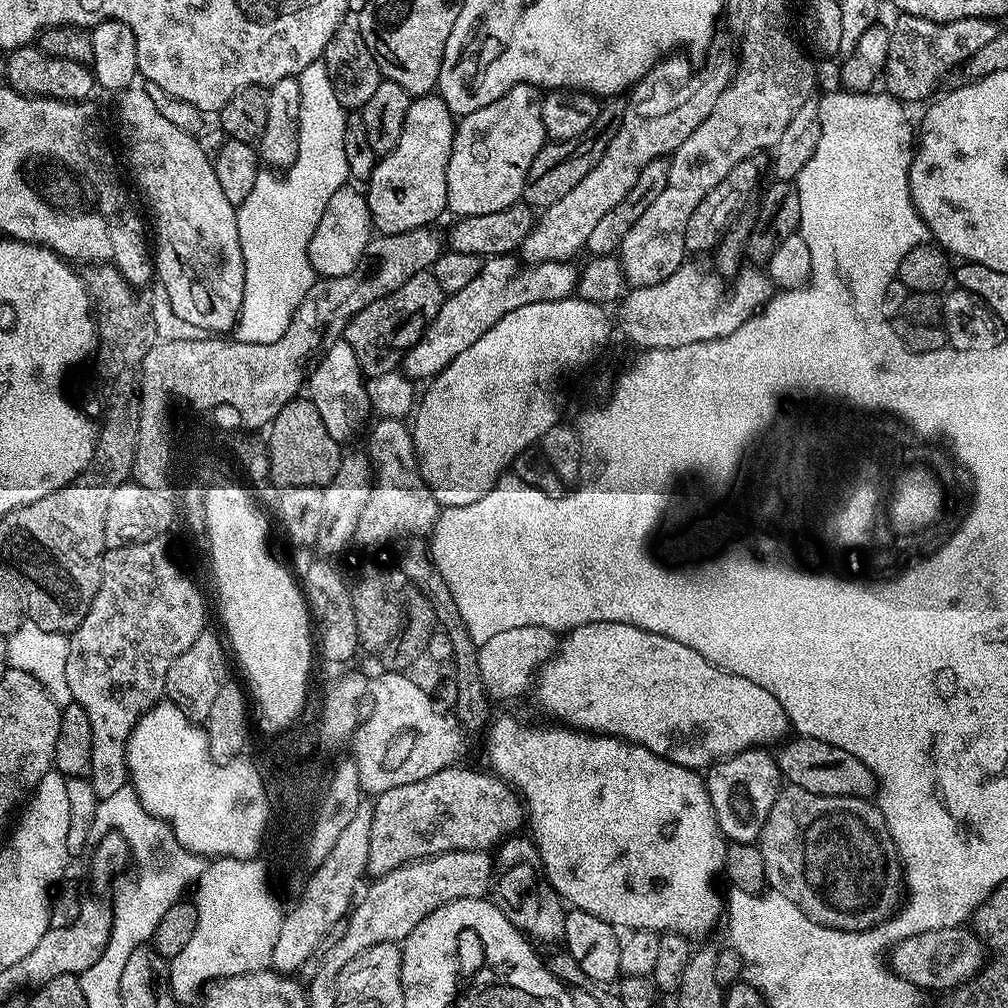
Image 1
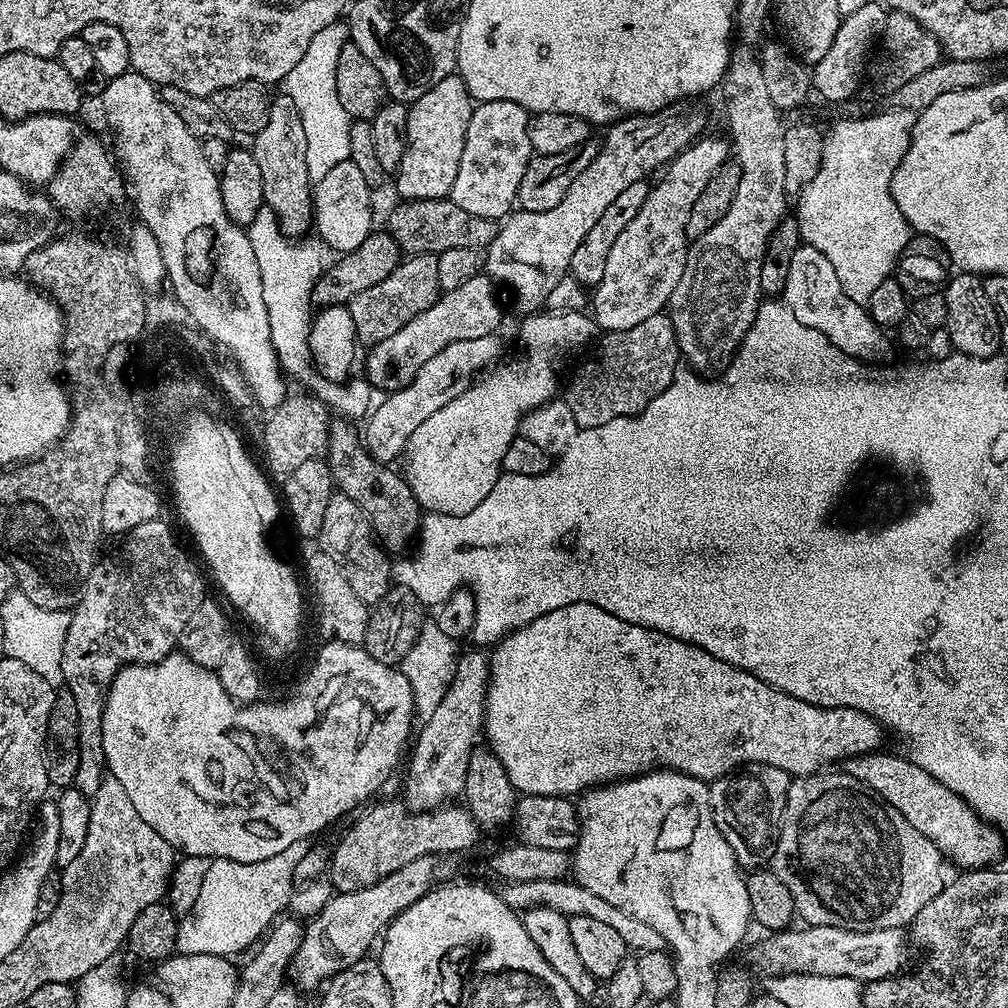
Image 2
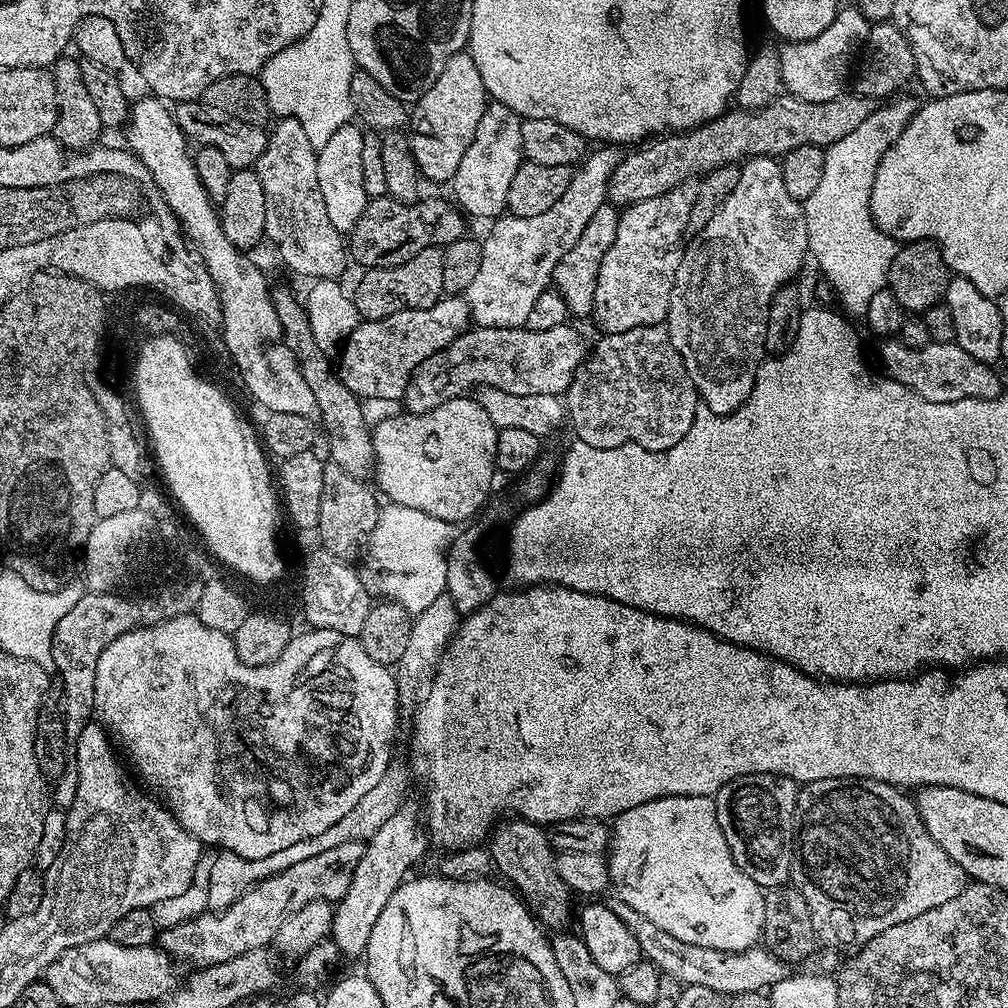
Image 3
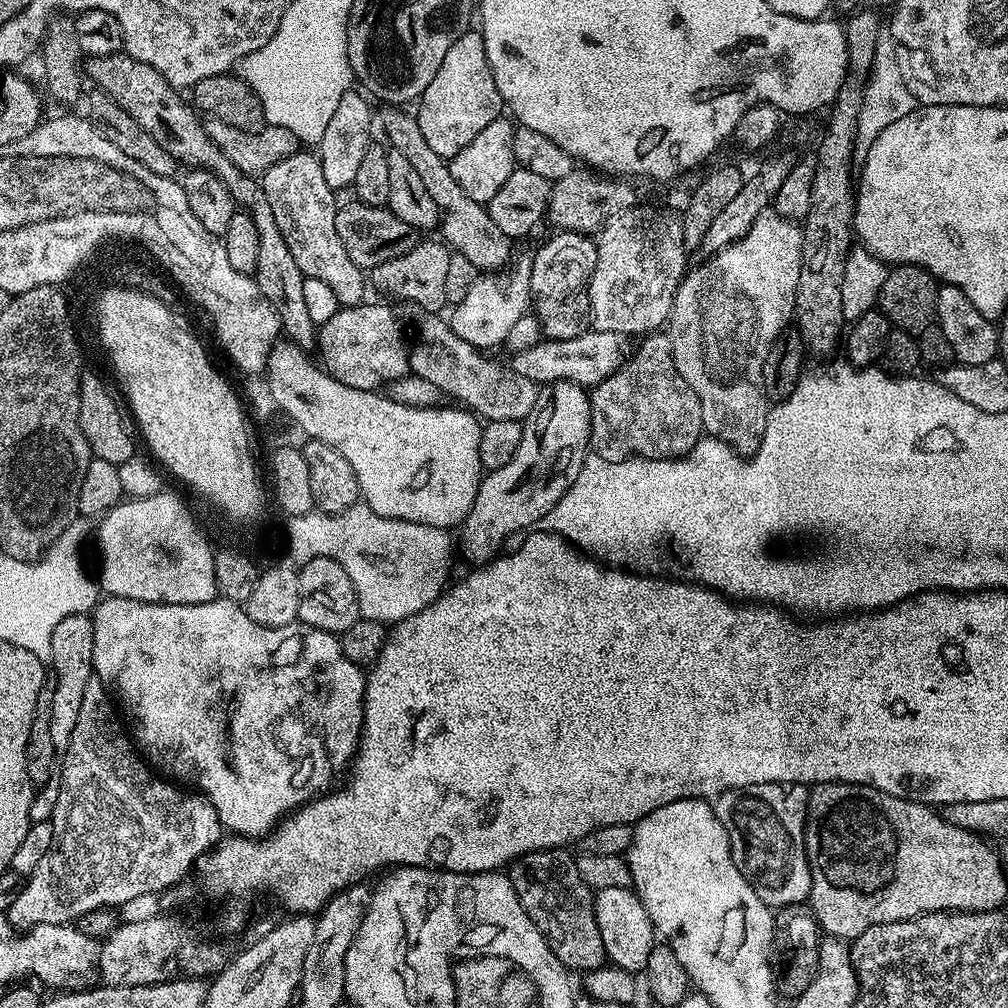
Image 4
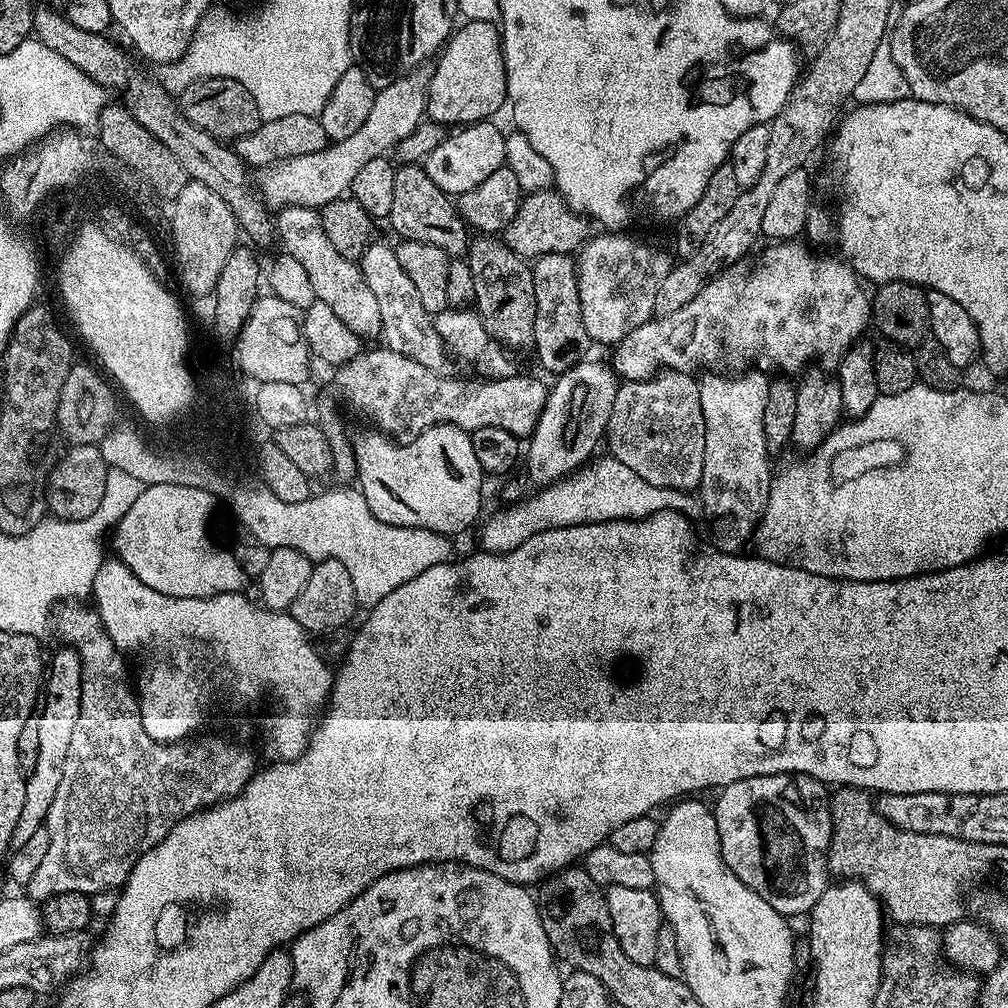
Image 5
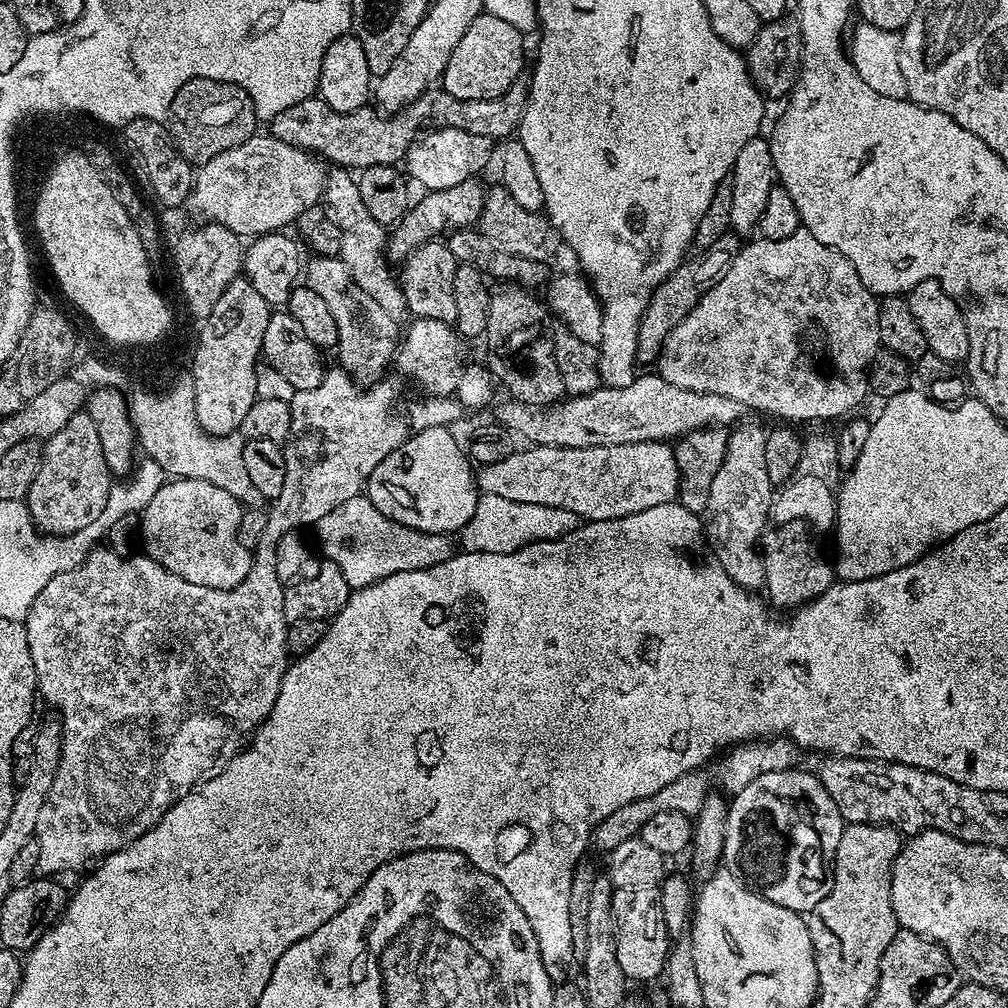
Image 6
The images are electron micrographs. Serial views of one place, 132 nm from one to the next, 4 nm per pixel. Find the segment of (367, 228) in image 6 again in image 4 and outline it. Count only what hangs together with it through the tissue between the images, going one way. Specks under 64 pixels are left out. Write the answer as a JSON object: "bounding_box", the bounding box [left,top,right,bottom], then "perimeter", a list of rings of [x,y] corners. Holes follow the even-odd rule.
{"bounding_box":[408,314,538,421],"perimeter":[[[428,314],[423,317],[425,320],[420,324],[420,340],[424,344],[411,345],[408,354],[408,367],[411,375],[426,379],[430,386],[436,388],[437,393],[453,396],[453,401],[467,406],[477,417],[485,421],[490,420],[518,420],[523,421],[534,410],[534,402],[538,385],[530,378],[522,378],[507,363],[499,364],[496,360],[491,360],[491,355],[485,354],[481,349],[470,346],[458,334],[454,334],[451,323],[447,319],[439,320],[441,317],[436,314]]]}

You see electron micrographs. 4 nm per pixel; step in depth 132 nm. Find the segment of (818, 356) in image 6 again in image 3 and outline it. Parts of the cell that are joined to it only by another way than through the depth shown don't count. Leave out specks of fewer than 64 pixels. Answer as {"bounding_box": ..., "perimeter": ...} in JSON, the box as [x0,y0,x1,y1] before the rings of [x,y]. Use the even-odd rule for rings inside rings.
{"bounding_box":[403,322,586,414],"perimeter":[[[567,322],[552,330],[469,327],[450,346],[430,354],[414,370],[404,391],[403,407],[408,407],[405,409],[412,414],[429,412],[442,406],[442,402],[482,387],[506,390],[510,394],[563,397],[586,357],[584,340],[571,326]]]}

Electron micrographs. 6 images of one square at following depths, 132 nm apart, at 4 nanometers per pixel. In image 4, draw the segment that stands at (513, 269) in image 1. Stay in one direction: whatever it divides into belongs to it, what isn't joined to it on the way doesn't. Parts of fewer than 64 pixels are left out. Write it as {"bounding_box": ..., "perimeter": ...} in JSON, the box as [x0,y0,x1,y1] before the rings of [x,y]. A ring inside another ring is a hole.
{"bounding_box":[318,302,409,392],"perimeter":[[[361,302],[342,306],[325,324],[318,328],[319,363],[324,371],[346,386],[367,392],[379,389],[379,384],[402,379],[409,375],[409,341],[404,341],[400,320],[392,308],[384,304]]]}

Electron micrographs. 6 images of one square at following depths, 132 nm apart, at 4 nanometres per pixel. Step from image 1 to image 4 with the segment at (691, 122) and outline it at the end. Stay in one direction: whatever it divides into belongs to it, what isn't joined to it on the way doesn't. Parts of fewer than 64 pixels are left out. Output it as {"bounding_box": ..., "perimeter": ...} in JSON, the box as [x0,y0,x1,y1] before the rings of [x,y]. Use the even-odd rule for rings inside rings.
{"bounding_box":[450,258,532,350],"perimeter":[[[519,258],[511,261],[510,267],[503,273],[504,280],[499,280],[496,274],[477,275],[474,286],[466,293],[466,298],[458,302],[451,309],[450,323],[454,334],[470,346],[481,350],[492,350],[505,343],[507,335],[517,321],[530,312],[532,302],[532,291],[530,290],[530,270],[532,269],[531,259]]]}

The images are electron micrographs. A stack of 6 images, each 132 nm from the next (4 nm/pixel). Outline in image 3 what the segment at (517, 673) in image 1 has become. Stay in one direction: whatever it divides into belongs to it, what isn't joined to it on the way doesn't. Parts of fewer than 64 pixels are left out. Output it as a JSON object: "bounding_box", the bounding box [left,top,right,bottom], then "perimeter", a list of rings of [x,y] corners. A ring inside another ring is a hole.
{"bounding_box":[330,802,430,961],"perimeter":[[[411,802],[401,804],[397,812],[386,818],[378,834],[366,841],[362,858],[354,870],[354,879],[350,882],[350,890],[346,890],[332,913],[330,939],[343,959],[345,956],[348,960],[359,961],[363,957],[370,942],[370,930],[374,922],[378,922],[378,914],[382,914],[386,902],[390,902],[390,894],[394,894],[394,890],[409,879],[413,871],[411,868],[423,858],[427,848],[430,848],[430,837],[417,805],[415,808]]]}

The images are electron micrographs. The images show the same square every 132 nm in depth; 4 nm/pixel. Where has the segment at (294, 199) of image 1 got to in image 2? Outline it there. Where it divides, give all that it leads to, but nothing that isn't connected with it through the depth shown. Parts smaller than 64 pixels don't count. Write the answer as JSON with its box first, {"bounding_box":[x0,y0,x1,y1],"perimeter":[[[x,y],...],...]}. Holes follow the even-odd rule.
{"bounding_box":[247,19,352,406],"perimeter":[[[343,19],[335,20],[326,30],[314,34],[314,42],[306,50],[302,62],[290,70],[282,81],[282,92],[290,98],[292,105],[302,118],[302,130],[306,130],[306,166],[313,182],[326,178],[338,162],[348,159],[350,154],[350,126],[352,117],[342,110],[342,102],[338,102],[336,89],[336,71],[338,56],[342,54],[342,46],[349,43],[350,28]],[[265,206],[258,210],[258,218],[247,225],[250,246],[254,246],[254,258],[258,258],[258,274],[262,274],[262,298],[266,298],[266,310],[270,318],[270,342],[274,346],[280,367],[289,377],[300,376],[307,391],[317,396],[323,404],[335,406],[340,392],[335,383],[320,372],[312,362],[308,349],[308,335],[312,329],[313,309],[308,309],[316,280],[325,267],[326,259],[320,253],[321,245],[293,242],[282,234],[276,215]]]}

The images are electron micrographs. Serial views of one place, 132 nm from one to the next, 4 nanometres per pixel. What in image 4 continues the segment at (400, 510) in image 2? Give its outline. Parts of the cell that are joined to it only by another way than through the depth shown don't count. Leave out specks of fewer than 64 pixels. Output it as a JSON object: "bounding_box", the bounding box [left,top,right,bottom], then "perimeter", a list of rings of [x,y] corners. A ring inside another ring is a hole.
{"bounding_box":[83,50,318,348],"perimeter":[[[121,50],[105,56],[89,56],[83,61],[83,71],[93,80],[95,87],[105,92],[166,154],[170,154],[176,160],[177,165],[188,168],[202,167],[208,172],[214,173],[224,183],[226,190],[230,190],[233,200],[243,211],[249,212],[258,226],[258,262],[254,279],[258,290],[267,301],[274,306],[279,315],[281,331],[283,335],[293,340],[300,347],[308,348],[315,345],[318,340],[318,325],[315,324],[310,313],[307,311],[303,297],[302,286],[305,282],[305,274],[298,270],[298,262],[294,262],[294,254],[290,254],[290,246],[286,246],[286,238],[282,238],[282,230],[278,230],[278,222],[274,222],[274,214],[270,211],[270,202],[266,202],[264,185],[255,176],[247,176],[214,142],[210,142],[210,134],[206,134],[201,117],[195,107],[187,99],[184,100],[178,89],[154,66],[146,66],[146,62],[138,62],[138,58],[128,55]]]}

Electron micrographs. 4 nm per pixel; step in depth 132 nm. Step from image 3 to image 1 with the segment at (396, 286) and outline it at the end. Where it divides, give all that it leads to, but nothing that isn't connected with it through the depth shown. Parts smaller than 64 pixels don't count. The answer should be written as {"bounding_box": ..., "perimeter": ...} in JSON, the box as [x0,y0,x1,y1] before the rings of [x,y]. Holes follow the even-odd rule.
{"bounding_box":[342,270,446,377],"perimeter":[[[429,270],[414,274],[414,278],[410,278],[410,282],[402,282],[402,286],[394,290],[394,294],[378,298],[378,302],[370,302],[366,310],[354,314],[354,318],[346,326],[342,340],[350,346],[350,350],[354,350],[354,358],[358,358],[358,366],[365,377],[397,371],[405,352],[422,338],[445,299],[446,294],[442,286],[438,286],[438,278],[434,278]]]}

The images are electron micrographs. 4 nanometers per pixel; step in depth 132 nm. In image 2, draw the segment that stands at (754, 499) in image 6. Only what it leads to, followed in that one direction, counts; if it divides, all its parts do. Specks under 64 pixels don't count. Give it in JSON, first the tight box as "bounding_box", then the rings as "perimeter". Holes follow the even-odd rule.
{"bounding_box":[666,47,790,374],"perimeter":[[[733,47],[724,72],[723,88],[724,112],[732,131],[730,148],[740,166],[738,190],[734,190],[730,210],[726,210],[706,234],[691,241],[686,270],[682,270],[682,278],[678,286],[674,286],[674,294],[666,307],[681,357],[701,374],[723,369],[736,355],[736,349],[750,330],[762,303],[762,258],[774,230],[786,219],[784,211],[790,208],[790,196],[784,190],[786,161],[782,150],[785,130],[785,125],[780,124],[782,112],[770,102],[766,78],[751,47]]]}

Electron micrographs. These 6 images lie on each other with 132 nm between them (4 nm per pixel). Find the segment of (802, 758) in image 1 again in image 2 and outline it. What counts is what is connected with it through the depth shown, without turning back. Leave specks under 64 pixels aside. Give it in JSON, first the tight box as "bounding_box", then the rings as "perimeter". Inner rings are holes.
{"bounding_box":[843,750,1005,870],"perimeter":[[[885,750],[868,752],[864,756],[849,756],[843,761],[843,771],[849,772],[874,796],[890,805],[918,834],[930,838],[934,846],[949,861],[953,860],[964,870],[975,870],[995,865],[1004,852],[1005,837],[993,825],[984,820],[958,794],[954,794],[942,782],[938,782],[922,766],[903,755],[891,756]]]}

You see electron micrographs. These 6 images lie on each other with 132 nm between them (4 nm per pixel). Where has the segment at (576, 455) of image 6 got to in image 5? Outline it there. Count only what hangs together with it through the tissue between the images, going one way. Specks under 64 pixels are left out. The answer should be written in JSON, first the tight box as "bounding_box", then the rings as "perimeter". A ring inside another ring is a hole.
{"bounding_box":[547,454,685,528],"perimeter":[[[604,454],[604,457],[593,459],[584,465],[583,468],[567,475],[562,480],[557,480],[555,484],[547,485],[552,492],[552,514],[556,516],[558,528],[574,526],[575,524],[597,524],[607,520],[644,520],[648,516],[653,516],[656,512],[681,512],[685,511],[685,493],[678,490],[670,490],[662,486],[650,486],[638,474],[634,474],[628,466],[615,457]]]}

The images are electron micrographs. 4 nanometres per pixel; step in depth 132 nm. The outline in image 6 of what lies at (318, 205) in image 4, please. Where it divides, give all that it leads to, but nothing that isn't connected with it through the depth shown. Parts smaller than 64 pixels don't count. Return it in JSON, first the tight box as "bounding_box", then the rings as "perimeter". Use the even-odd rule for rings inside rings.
{"bounding_box":[306,256,398,386],"perimeter":[[[317,256],[311,257],[312,261],[306,264],[306,287],[315,290],[318,295],[326,301],[326,307],[330,309],[330,315],[334,318],[334,323],[338,326],[338,342],[334,349],[335,355],[340,355],[339,367],[348,372],[357,385],[371,386],[377,381],[385,379],[384,372],[393,363],[396,355],[396,345],[398,343],[398,321],[390,318],[358,282],[354,282],[354,277],[350,275],[350,270],[346,270],[346,262],[342,262],[339,256]]]}

